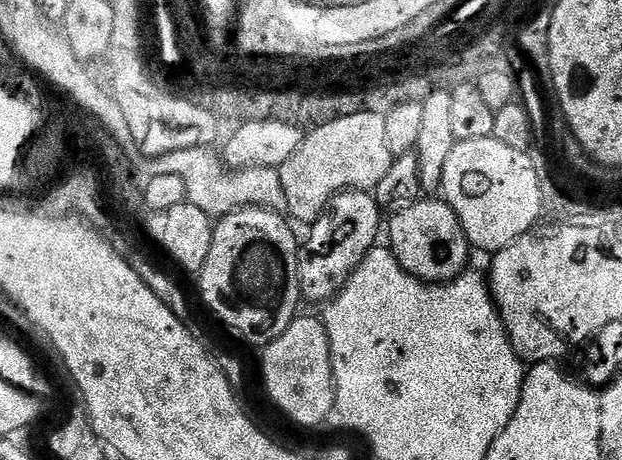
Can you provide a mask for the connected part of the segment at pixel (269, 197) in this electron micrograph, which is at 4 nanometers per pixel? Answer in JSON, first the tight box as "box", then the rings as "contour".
{"box":[157,147,286,218],"contour":[[[209,147],[176,150],[167,156],[157,157],[157,175],[176,174],[184,178],[186,195],[189,203],[200,206],[211,218],[227,216],[243,206],[256,208],[273,208],[282,210],[286,207],[284,186],[280,182],[280,174],[276,168],[243,168],[241,171],[228,171],[227,165],[221,159],[213,156]]]}

